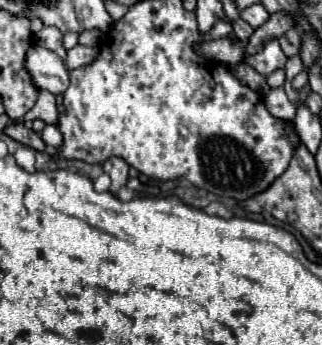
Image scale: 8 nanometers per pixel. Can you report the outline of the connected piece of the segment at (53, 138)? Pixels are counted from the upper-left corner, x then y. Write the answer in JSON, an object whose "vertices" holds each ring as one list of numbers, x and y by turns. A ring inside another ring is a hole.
{"vertices":[[45,125,45,129,43,129,41,137,43,137,45,145,55,147,55,149,57,149,57,147,61,147,61,143,63,143,63,135,59,133,59,129,57,129,55,125]]}

